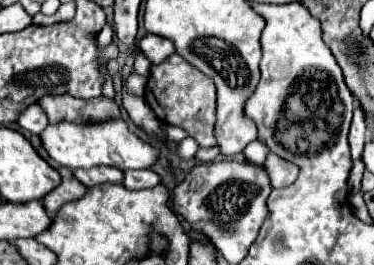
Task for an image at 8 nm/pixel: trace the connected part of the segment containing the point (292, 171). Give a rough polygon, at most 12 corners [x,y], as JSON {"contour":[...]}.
{"contour":[[276,154],[264,168],[274,188],[296,182],[300,168]]}

